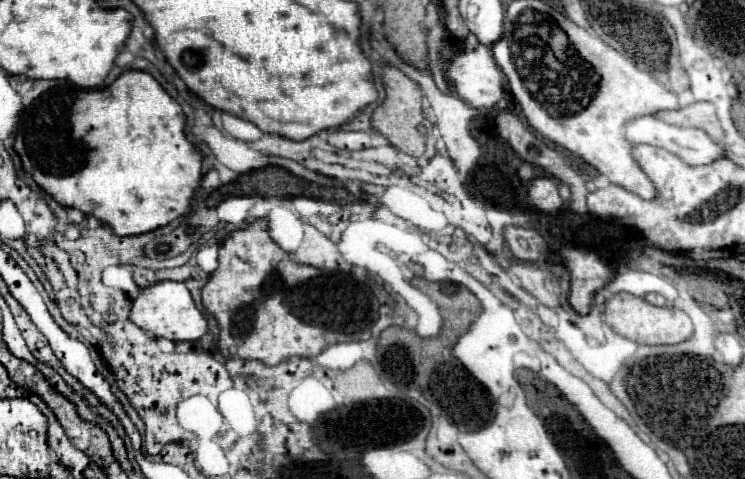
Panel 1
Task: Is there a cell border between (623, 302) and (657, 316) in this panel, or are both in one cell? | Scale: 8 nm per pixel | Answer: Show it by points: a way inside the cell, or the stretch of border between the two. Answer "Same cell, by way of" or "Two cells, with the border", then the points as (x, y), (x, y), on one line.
Same cell, by way of (640, 316)

